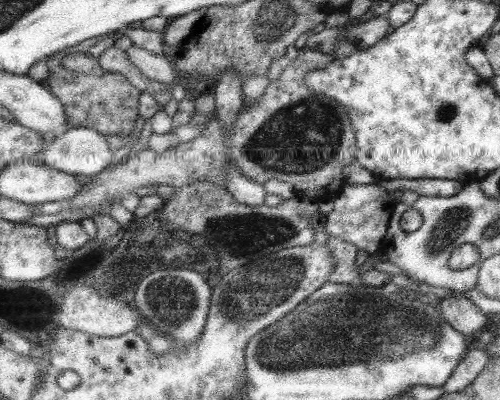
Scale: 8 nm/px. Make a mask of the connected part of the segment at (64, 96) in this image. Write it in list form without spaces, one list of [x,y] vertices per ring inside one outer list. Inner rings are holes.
[[[56,52],[44,59],[49,68],[49,76],[44,80],[49,84],[49,91],[62,103],[67,120],[67,129],[87,128],[106,135],[131,135],[137,115],[137,100],[141,95],[138,89],[126,82],[119,73],[112,73],[100,67],[96,58],[82,52]]]

